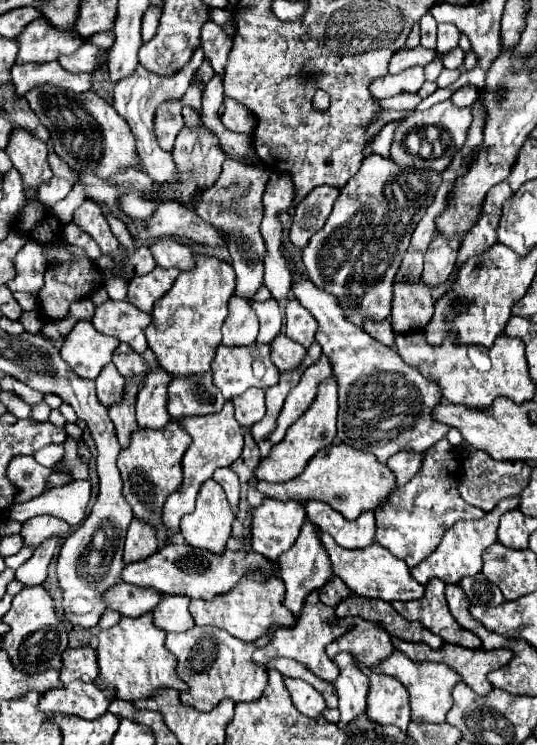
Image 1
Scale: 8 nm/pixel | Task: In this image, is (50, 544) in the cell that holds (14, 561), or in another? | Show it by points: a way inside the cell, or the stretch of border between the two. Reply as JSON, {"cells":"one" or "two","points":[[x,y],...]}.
{"cells":"two","points":[[15,570],[21,567],[23,563],[26,563],[33,556],[33,553],[35,553],[35,549]]}

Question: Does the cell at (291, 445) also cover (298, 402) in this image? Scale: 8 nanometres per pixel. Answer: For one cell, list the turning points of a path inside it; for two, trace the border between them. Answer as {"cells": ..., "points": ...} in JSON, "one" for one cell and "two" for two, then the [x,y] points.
{"cells":"two","points":[[272,446],[280,443],[283,437],[285,437],[287,429],[309,409],[311,403],[315,400],[319,385],[325,379],[333,376]]}

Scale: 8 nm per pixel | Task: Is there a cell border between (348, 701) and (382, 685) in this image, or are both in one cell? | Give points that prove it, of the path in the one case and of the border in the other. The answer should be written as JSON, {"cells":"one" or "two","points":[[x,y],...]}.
{"cells":"two","points":[[356,662],[357,667],[359,667],[361,671],[364,671],[368,675],[368,678],[370,679],[370,691],[368,692],[366,714]]}

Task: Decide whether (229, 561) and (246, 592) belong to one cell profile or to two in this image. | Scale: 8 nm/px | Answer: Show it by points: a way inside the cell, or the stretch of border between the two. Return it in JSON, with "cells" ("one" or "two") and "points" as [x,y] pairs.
{"cells":"two","points":[[190,598],[209,600],[214,599],[215,595],[227,594],[238,586],[239,581],[246,574],[255,572]]}

